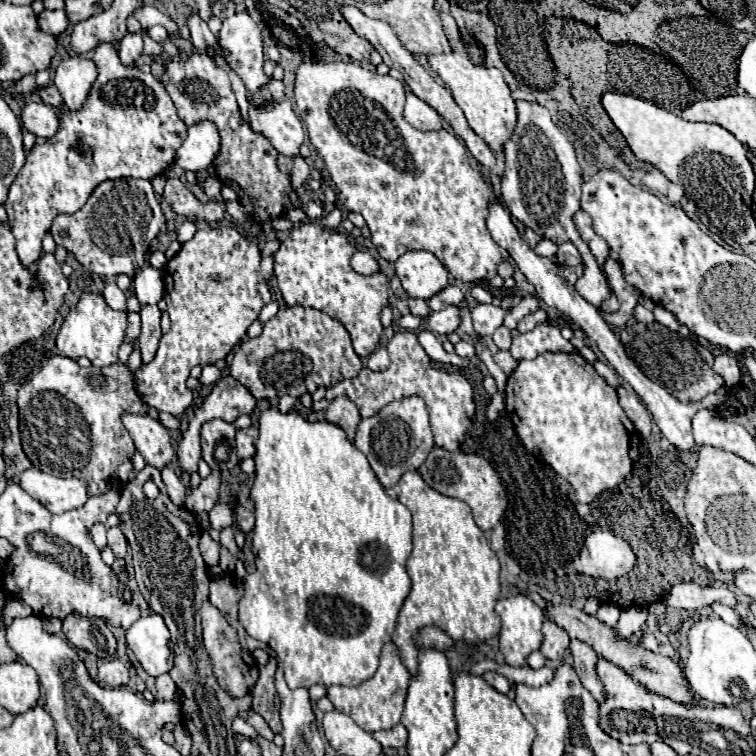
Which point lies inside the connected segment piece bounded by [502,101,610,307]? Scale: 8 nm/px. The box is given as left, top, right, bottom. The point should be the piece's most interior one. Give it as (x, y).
(542, 181)

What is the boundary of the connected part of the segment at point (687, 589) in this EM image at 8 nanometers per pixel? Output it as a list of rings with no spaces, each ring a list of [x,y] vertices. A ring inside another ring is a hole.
[[[692,581],[688,583],[678,583],[674,585],[664,603],[668,607],[674,609],[686,609],[686,611],[694,611],[694,609],[702,609],[702,607],[710,607],[714,603],[722,603],[722,605],[736,605],[736,595],[726,589],[726,587],[700,587]]]

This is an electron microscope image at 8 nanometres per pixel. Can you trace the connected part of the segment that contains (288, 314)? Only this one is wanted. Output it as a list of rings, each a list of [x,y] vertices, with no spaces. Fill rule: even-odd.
[[[282,307],[268,323],[262,335],[246,339],[236,349],[229,374],[238,379],[256,399],[276,399],[282,395],[302,397],[318,387],[332,387],[340,379],[356,377],[362,361],[356,355],[346,327],[312,307]]]

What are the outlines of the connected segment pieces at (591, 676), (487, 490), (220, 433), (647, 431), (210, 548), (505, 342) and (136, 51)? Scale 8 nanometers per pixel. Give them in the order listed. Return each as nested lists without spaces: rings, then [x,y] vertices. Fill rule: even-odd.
[[[572,639],[570,641],[570,647],[572,651],[572,657],[574,657],[574,671],[578,673],[582,685],[596,697],[596,701],[604,699],[604,689],[600,687],[600,681],[598,681],[598,675],[596,675],[596,661],[598,661],[598,655],[592,647],[588,647],[586,643],[578,641],[578,639]]]
[[[434,447],[418,471],[420,471],[422,479],[434,491],[468,503],[472,507],[476,525],[482,531],[496,527],[504,519],[504,511],[508,507],[508,495],[506,495],[506,489],[496,473],[496,469],[484,457],[480,457],[476,453],[464,453],[464,451],[450,453],[450,451],[444,451],[442,447]]]
[[[212,419],[204,423],[202,435],[202,459],[214,471],[230,471],[238,465],[236,443],[234,443],[234,425],[222,419]]]
[[[622,383],[618,387],[618,397],[620,397],[620,405],[624,407],[628,419],[634,423],[638,433],[644,439],[648,439],[652,435],[652,419],[650,419],[646,407],[642,405],[642,401],[636,397],[636,393],[626,383]]]
[[[204,533],[200,539],[200,551],[202,551],[202,557],[208,567],[218,565],[218,549],[220,549],[220,545],[216,541],[212,541],[208,533]]]
[[[502,325],[502,327],[496,329],[496,333],[492,335],[492,339],[494,339],[494,343],[496,343],[498,349],[508,351],[508,349],[510,349],[510,341],[512,341],[512,333]]]
[[[126,33],[118,43],[118,55],[124,63],[134,65],[142,53],[142,33]]]

